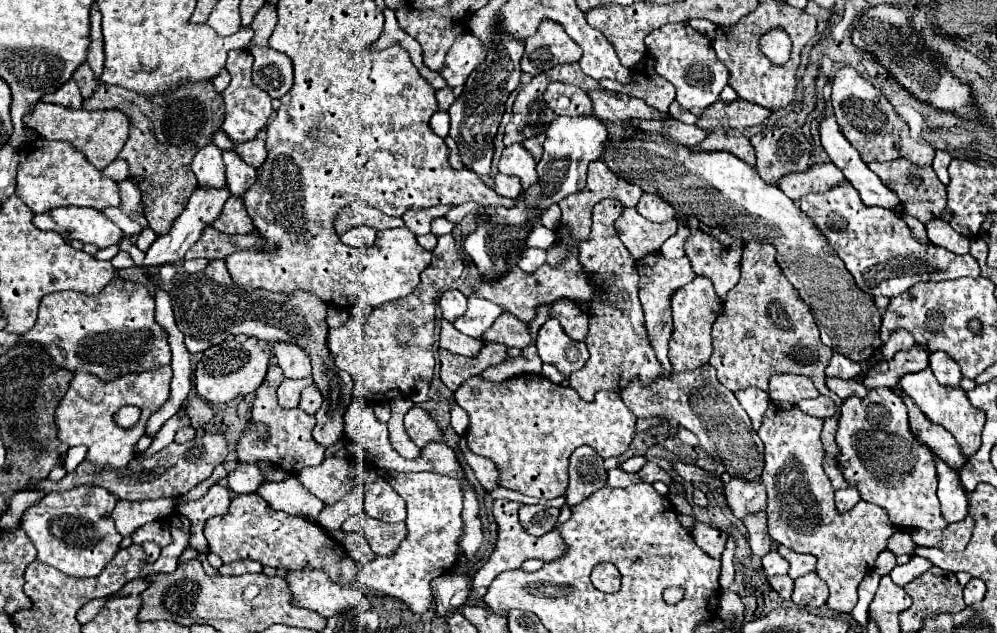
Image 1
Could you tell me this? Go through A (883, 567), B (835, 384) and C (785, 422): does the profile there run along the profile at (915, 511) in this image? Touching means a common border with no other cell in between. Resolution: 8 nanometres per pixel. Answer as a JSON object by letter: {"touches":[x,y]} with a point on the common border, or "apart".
{"A":"apart","B":{"touches":[855,396]},"C":{"touches":[884,511]}}

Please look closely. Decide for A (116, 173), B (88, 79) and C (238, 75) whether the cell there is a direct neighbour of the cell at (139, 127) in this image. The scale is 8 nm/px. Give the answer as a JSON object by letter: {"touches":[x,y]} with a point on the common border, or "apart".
{"A":{"touches":[128,165]},"B":{"touches":[92,92]},"C":{"touches":[224,109]}}

